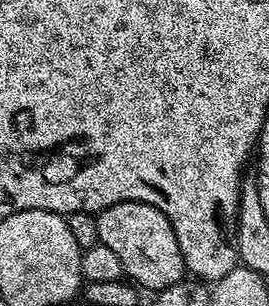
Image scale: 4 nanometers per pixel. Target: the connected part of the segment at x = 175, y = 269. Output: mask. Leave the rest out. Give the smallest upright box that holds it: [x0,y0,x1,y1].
[96,202,186,290]

